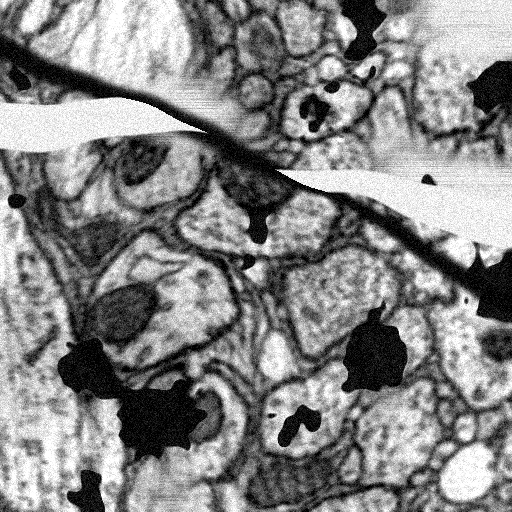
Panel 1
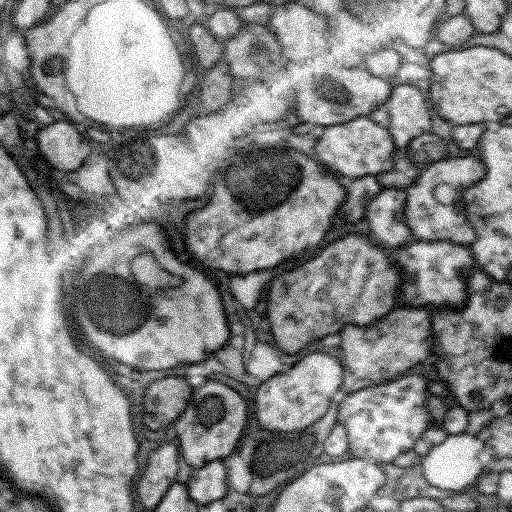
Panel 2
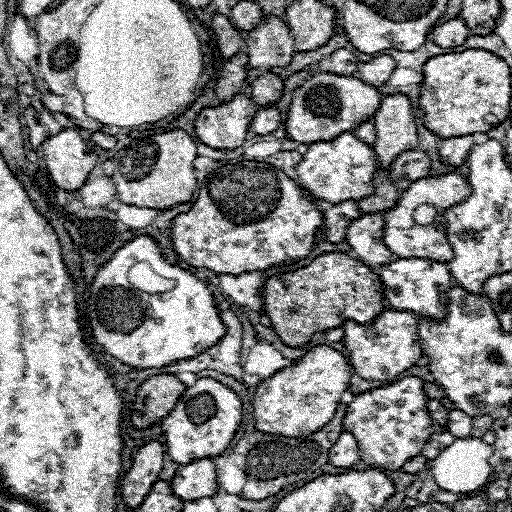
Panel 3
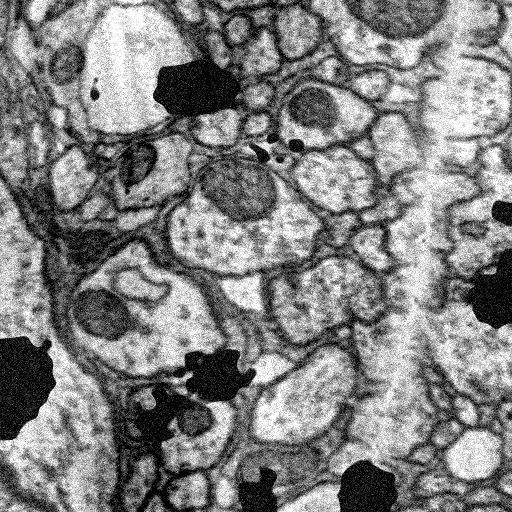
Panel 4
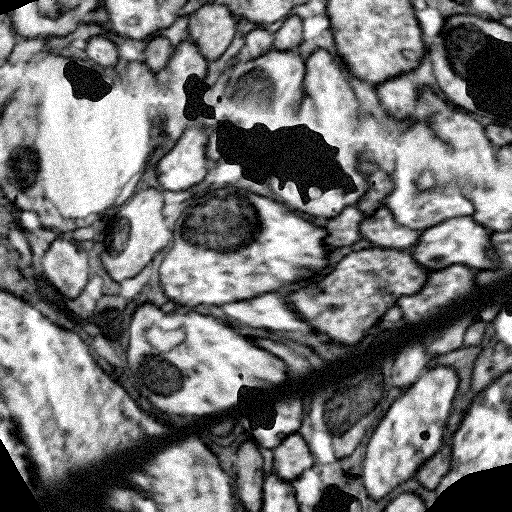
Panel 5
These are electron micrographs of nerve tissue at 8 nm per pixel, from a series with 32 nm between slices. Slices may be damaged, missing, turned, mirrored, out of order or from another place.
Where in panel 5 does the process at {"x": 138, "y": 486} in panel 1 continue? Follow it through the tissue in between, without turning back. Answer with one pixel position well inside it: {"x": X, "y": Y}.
{"x": 251, "y": 469}

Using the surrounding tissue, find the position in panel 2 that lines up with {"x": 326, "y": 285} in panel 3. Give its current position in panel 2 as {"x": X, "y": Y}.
{"x": 330, "y": 282}

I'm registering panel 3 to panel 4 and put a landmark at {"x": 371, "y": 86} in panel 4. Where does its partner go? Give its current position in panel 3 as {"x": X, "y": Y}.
{"x": 378, "y": 73}

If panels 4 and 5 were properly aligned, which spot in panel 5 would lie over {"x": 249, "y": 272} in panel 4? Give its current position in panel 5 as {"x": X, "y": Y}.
{"x": 259, "y": 294}

